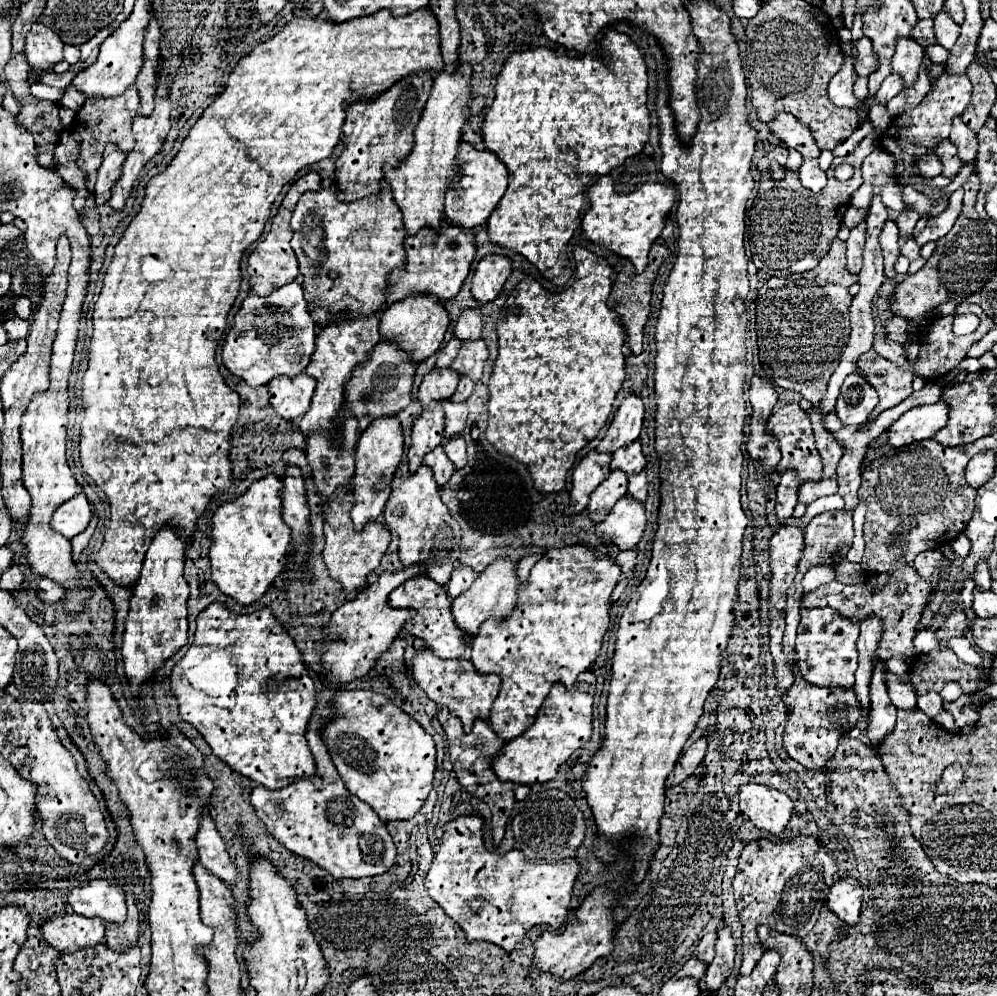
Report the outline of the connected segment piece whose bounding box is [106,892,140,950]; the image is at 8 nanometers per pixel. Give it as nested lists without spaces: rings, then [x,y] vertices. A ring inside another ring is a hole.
[[[126,892],[126,906],[128,906],[128,918],[124,920],[124,924],[106,922],[106,944],[112,946],[112,950],[132,948],[138,944],[140,920],[138,920],[138,908],[130,892]]]

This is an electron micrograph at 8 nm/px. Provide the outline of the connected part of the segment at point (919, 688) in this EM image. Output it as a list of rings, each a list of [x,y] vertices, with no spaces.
[[[952,650],[916,656],[910,664],[910,678],[916,694],[940,692],[946,682],[958,682],[964,694],[980,690],[980,670],[964,664]]]

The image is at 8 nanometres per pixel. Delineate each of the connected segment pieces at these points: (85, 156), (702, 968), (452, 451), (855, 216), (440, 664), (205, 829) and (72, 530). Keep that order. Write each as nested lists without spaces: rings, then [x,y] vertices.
[[[128,86],[124,90],[124,94],[114,96],[114,98],[102,98],[102,96],[92,96],[86,100],[86,104],[80,108],[80,112],[76,114],[76,122],[72,126],[72,130],[76,130],[82,136],[80,142],[80,158],[78,158],[78,166],[84,168],[84,174],[92,174],[100,168],[102,162],[102,152],[108,144],[116,144],[120,146],[120,150],[130,152],[134,146],[134,132],[132,132],[132,120],[140,110],[140,96],[136,86]]]
[[[690,958],[680,970],[678,970],[678,974],[676,974],[676,978],[686,978],[686,976],[690,976],[690,978],[696,978],[696,980],[700,980],[700,978],[704,978],[704,974],[706,974],[706,968],[708,968],[708,964],[706,962],[702,962],[700,958]]]
[[[462,436],[460,438],[452,438],[452,440],[446,440],[442,444],[442,448],[448,454],[448,458],[454,462],[456,468],[464,468],[466,466],[466,462],[468,462],[468,458],[466,458],[466,442],[464,442]]]
[[[848,208],[848,210],[846,210],[846,214],[844,214],[844,226],[846,226],[848,230],[856,228],[858,224],[862,224],[862,222],[866,220],[866,214],[868,214],[868,210],[858,210],[858,208]]]
[[[420,650],[414,660],[412,660],[412,674],[416,684],[426,692],[426,696],[440,704],[446,706],[454,716],[462,720],[464,732],[468,734],[474,726],[474,720],[488,720],[490,716],[490,706],[496,700],[500,692],[500,678],[496,674],[480,676],[476,674],[476,668],[472,666],[470,660],[442,660],[432,654],[432,650]]]
[[[204,812],[200,818],[200,828],[196,832],[196,846],[198,846],[198,860],[206,870],[224,880],[228,886],[238,880],[236,866],[232,864],[226,846],[208,812]]]
[[[78,494],[72,500],[64,502],[52,516],[52,528],[66,538],[74,538],[76,534],[84,532],[90,524],[92,508],[86,500],[86,494]]]

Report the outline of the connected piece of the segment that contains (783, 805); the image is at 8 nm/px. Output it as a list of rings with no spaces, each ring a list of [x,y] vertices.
[[[744,784],[740,788],[740,810],[754,822],[754,826],[770,834],[780,834],[786,828],[794,806],[780,790],[760,784]]]

